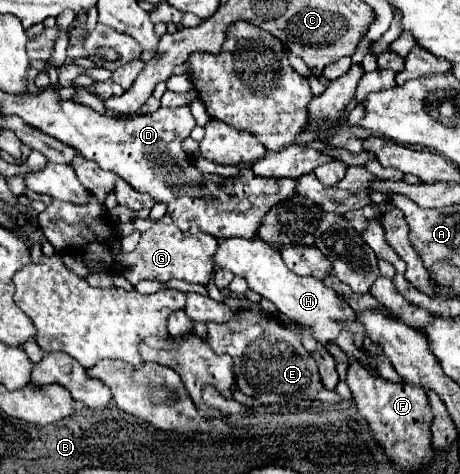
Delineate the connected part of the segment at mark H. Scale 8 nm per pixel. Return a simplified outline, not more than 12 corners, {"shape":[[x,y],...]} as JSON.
{"shape":[[259,237],[219,239],[215,269],[243,277],[319,343],[347,327],[355,311],[321,279],[287,269]]}

